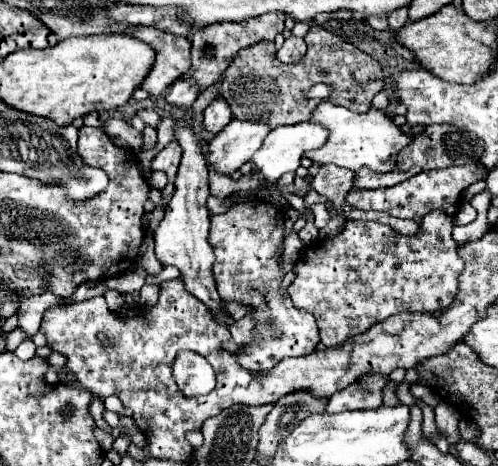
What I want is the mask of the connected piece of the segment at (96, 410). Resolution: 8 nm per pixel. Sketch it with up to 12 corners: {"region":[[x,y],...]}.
{"region":[[100,398],[92,402],[90,414],[96,420],[98,428],[110,430],[102,420],[104,402]]}

